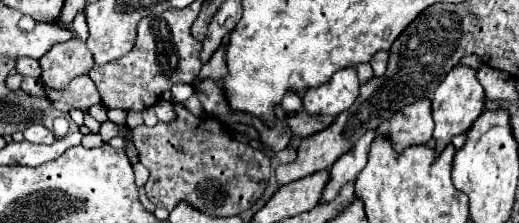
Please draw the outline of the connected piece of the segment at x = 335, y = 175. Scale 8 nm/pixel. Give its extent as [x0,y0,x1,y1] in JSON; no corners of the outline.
[319,132,375,204]

